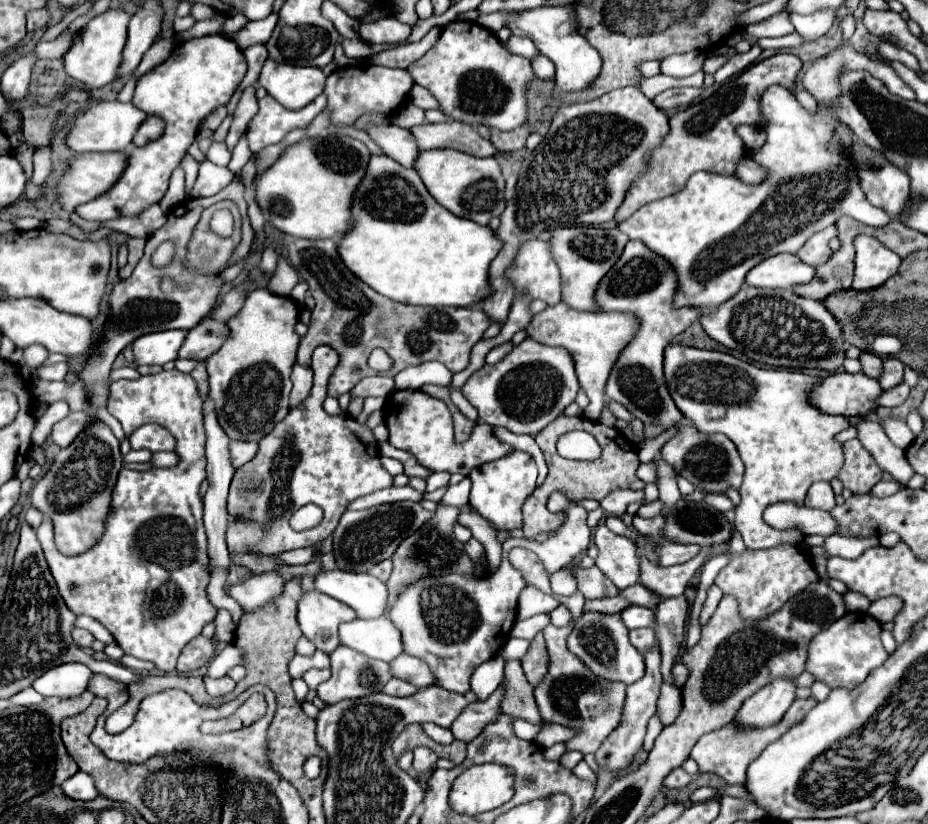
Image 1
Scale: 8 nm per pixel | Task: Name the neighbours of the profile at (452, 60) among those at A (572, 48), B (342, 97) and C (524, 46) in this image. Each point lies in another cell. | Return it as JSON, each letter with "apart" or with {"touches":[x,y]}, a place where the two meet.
{"A":{"touches":[487,28]},"B":{"touches":[410,74]},"C":{"touches":[514,53]}}

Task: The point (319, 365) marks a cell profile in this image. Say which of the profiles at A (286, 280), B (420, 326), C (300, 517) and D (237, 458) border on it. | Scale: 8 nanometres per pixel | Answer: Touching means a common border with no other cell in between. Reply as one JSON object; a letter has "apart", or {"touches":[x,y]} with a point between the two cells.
{"A":"apart","B":{"touches":[334,369]},"C":{"touches":[312,527]},"D":{"touches":[251,458]}}

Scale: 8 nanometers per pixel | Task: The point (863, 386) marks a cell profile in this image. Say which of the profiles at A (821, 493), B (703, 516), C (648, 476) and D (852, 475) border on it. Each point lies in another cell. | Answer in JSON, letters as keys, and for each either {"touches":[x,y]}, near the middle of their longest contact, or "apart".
{"A":"apart","B":"apart","C":"apart","D":"apart"}

